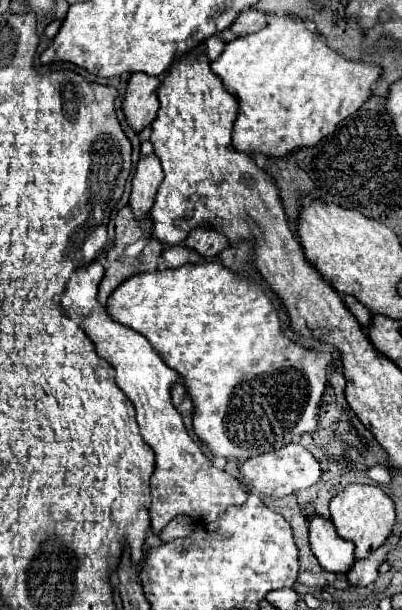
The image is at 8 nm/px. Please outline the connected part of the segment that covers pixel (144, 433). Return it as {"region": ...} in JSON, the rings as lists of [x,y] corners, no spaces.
{"region":[[[100,262],[78,268],[66,284],[66,290],[62,294],[62,306],[68,306],[66,316],[78,322],[86,336],[94,342],[98,356],[112,364],[112,368],[116,370],[118,388],[132,400],[136,408],[140,436],[154,450],[156,470],[150,478],[152,530],[154,534],[158,534],[178,514],[190,516],[196,522],[212,522],[228,506],[244,504],[248,494],[246,490],[242,490],[238,478],[230,476],[224,468],[216,468],[188,434],[180,412],[172,406],[170,396],[172,386],[182,380],[178,372],[162,362],[158,352],[142,334],[110,318],[106,308],[96,300],[102,276],[104,268]]]}

